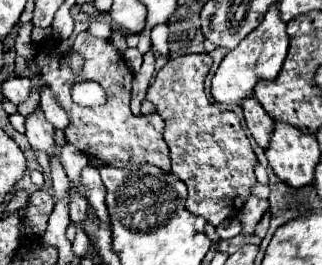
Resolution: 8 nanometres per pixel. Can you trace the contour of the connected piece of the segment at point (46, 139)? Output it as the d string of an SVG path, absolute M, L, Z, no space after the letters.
M36 108L34 114L26 116L26 136L34 150L42 150L46 154L54 152L54 126L44 118L42 108Z

